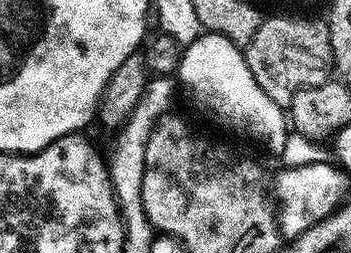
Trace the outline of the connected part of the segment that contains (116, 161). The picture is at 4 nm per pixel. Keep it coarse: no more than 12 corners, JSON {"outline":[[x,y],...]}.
{"outline":[[173,76],[148,81],[125,121],[109,181],[124,227],[146,231],[141,175],[149,132],[170,111]]}

